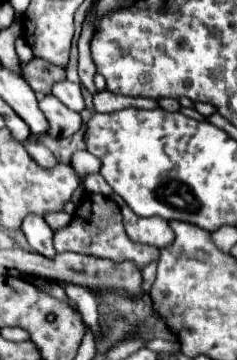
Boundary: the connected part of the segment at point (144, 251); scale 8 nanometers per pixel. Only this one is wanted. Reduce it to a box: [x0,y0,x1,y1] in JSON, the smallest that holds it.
[54,193,158,269]

